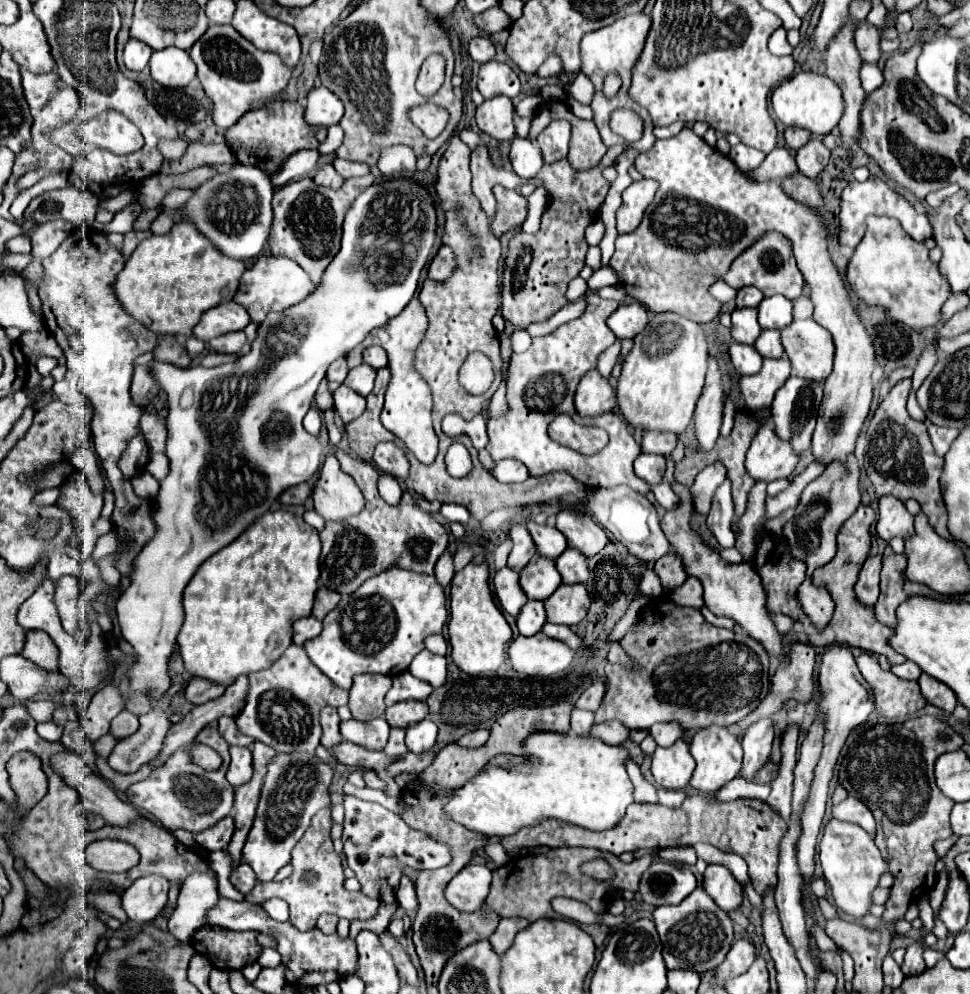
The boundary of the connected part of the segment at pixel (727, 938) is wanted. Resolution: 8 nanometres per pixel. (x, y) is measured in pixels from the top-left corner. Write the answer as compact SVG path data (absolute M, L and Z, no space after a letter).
M697 888L675 908L655 908L655 926L663 944L663 960L667 968L689 968L695 972L715 970L733 944L733 922L725 910L713 904L703 888Z

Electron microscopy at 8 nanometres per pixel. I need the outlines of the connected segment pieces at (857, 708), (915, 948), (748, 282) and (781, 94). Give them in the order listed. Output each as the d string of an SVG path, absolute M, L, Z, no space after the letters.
M827 648L827 652L823 654L823 662L821 662L821 670L819 670L819 682L821 682L821 702L819 702L819 712L823 712L823 716L827 718L827 732L825 732L825 746L823 746L823 754L821 760L815 768L815 780L811 786L811 794L805 802L803 808L803 834L799 838L797 844L797 858L799 858L799 868L805 880L813 878L813 854L815 854L815 844L817 844L817 834L823 822L823 814L825 814L825 802L827 802L827 786L829 780L833 776L833 766L837 762L839 750L845 744L847 734L851 732L851 728L863 724L869 714L873 712L873 696L871 696L871 688L867 688L867 682L863 680L853 654L847 648Z
M921 928L921 938L913 944L907 946L907 952L905 952L905 962L901 966L903 974L909 976L909 974L919 974L923 972L927 966L925 966L925 960L923 960L923 950L925 950L925 944L923 944L923 938L927 936L927 928Z
M769 232L765 234L759 242L755 242L751 248L747 248L729 268L729 272L723 276L725 282L729 282L729 286L733 286L735 290L743 288L743 286L755 286L759 288L765 296L773 296L773 294L783 294L785 298L793 300L797 298L803 290L803 280L799 276L799 268L795 264L795 256L791 252L791 242L777 232Z
M799 72L793 78L781 82L771 96L771 106L775 116L785 126L805 128L817 136L829 134L839 124L839 118L843 114L843 100L837 84L831 78L813 72Z

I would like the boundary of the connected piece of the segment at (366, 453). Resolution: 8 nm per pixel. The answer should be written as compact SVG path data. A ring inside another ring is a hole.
M387 366L376 371L375 388L373 388L371 396L367 396L365 412L359 418L355 418L353 422L349 422L345 428L351 450L365 462L371 462L373 450L379 442L391 440L397 446L403 446L403 442L379 422L379 410L383 408L390 378L391 373Z

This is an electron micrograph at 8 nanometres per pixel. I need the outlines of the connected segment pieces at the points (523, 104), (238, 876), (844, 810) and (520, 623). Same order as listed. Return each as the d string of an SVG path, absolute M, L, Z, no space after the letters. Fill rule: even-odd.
M525 96L523 100L517 102L517 114L523 116L523 118L533 118L535 112L539 110L539 104L543 104L543 98L541 96Z
M241 862L241 864L233 870L233 874L231 874L231 884L233 884L241 894L249 894L251 888L257 884L255 872L251 870L251 866L245 864L245 862Z
M849 796L847 800L843 800L839 806L833 808L833 818L837 820L845 820L845 822L853 822L863 826L869 834L875 832L875 818L871 814L871 810L857 798Z
M529 600L517 616L517 628L519 628L521 636L537 634L545 622L547 622L545 606L543 606L543 602L537 602L537 600Z

